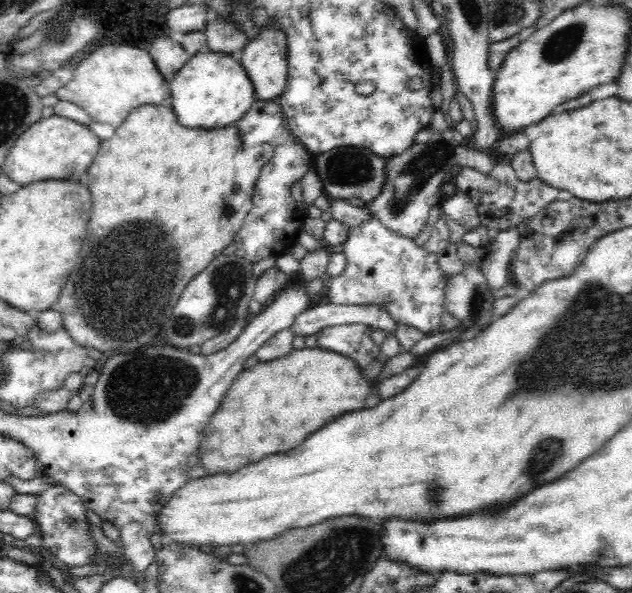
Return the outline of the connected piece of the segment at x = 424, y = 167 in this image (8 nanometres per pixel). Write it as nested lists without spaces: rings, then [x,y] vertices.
[[[435,109],[427,128],[431,136],[426,143],[413,143],[403,153],[386,158],[383,185],[379,193],[365,204],[383,225],[391,228],[395,234],[403,234],[403,237],[417,237],[425,225],[429,209],[435,205],[435,198],[439,198],[441,183],[447,179],[449,169],[453,169],[455,165],[468,166],[479,173],[489,175],[495,167],[493,155],[457,144],[459,137],[454,132],[453,125],[444,118],[439,109]]]

